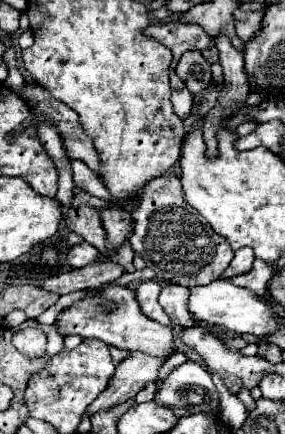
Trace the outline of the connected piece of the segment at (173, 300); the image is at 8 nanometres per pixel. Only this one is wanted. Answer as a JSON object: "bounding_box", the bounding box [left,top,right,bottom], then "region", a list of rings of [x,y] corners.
{"bounding_box":[158,285,196,327],"region":[[[162,285],[162,293],[158,297],[162,309],[170,317],[172,325],[178,327],[192,327],[196,319],[186,309],[186,293],[188,289],[182,285]]]}

